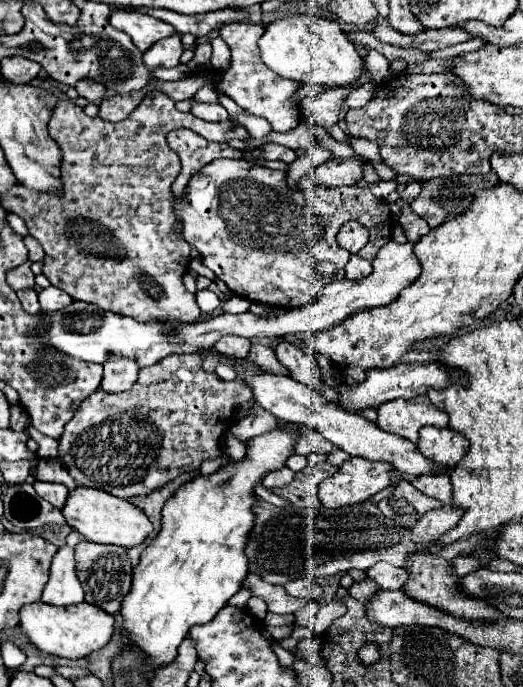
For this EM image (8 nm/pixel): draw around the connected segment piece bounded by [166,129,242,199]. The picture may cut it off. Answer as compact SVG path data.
M176 129L176 131L170 131L168 137L166 137L168 145L180 155L182 159L182 173L178 175L176 179L176 185L172 187L174 195L178 199L184 199L184 193L186 193L186 187L188 187L188 181L192 179L194 173L198 173L204 165L212 163L214 159L240 159L242 151L240 149L234 149L226 143L212 143L212 141L206 141L204 137L196 135L194 131L188 131L188 129Z

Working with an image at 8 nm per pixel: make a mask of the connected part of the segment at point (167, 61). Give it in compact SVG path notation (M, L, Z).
M172 35L170 39L160 39L144 53L144 65L154 71L156 67L176 67L180 61L184 47L180 43L180 35Z

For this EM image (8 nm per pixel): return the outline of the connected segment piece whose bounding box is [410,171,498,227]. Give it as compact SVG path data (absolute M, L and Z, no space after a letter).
M494 171L486 175L460 175L456 183L446 183L444 177L434 177L422 183L422 191L410 207L424 217L430 227L438 227L448 219L466 213L476 191L490 189L496 183L498 175Z

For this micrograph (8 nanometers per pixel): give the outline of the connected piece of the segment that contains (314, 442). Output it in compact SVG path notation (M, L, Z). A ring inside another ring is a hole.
M298 427L300 429L300 433L302 433L302 437L298 439L298 443L296 443L296 447L294 447L294 453L298 453L298 455L304 455L304 457L308 457L310 453L324 453L324 455L328 455L332 449L336 449L332 443L328 443L328 439L324 439L318 431L306 431L304 433L304 427Z

